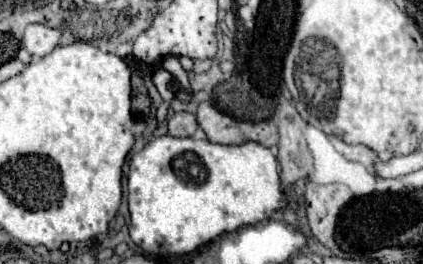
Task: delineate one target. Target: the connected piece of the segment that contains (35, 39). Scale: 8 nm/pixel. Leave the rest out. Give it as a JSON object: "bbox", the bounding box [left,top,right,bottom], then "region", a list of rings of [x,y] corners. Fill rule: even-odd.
{"bbox":[21,25,61,57],"region":[[[29,25],[25,29],[21,47],[31,53],[31,57],[45,57],[59,45],[61,33],[45,25]]]}

